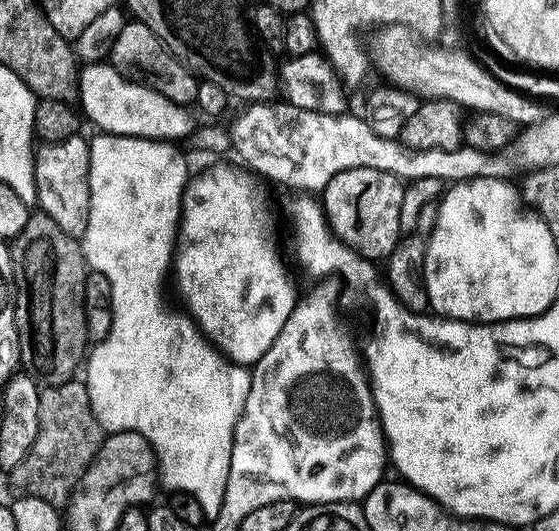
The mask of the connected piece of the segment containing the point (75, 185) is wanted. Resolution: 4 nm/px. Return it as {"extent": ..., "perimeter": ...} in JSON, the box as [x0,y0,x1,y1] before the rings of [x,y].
{"extent":[34,136,90,239],"perimeter":[[[75,136],[63,142],[39,145],[34,154],[34,183],[41,213],[52,216],[66,234],[81,239],[86,233],[90,212],[90,148],[87,139]]]}

